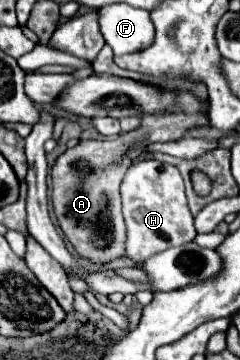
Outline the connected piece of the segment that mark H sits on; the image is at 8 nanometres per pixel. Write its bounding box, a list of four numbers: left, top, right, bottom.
[122,160,198,264]

